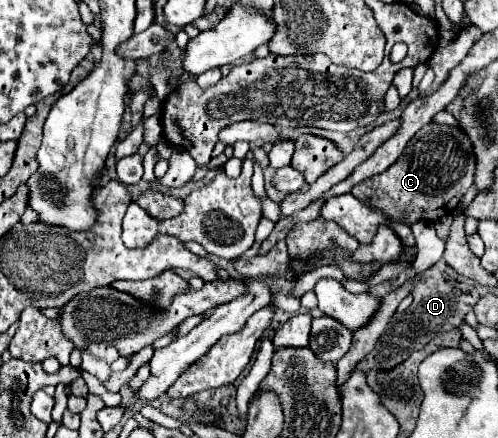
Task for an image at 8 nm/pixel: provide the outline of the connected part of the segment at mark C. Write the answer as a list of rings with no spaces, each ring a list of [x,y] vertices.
[[[424,125],[406,145],[402,155],[384,173],[362,181],[352,195],[372,207],[380,207],[390,219],[412,225],[416,221],[438,221],[452,213],[472,185],[476,161],[472,159],[472,143],[460,129],[450,125]]]

